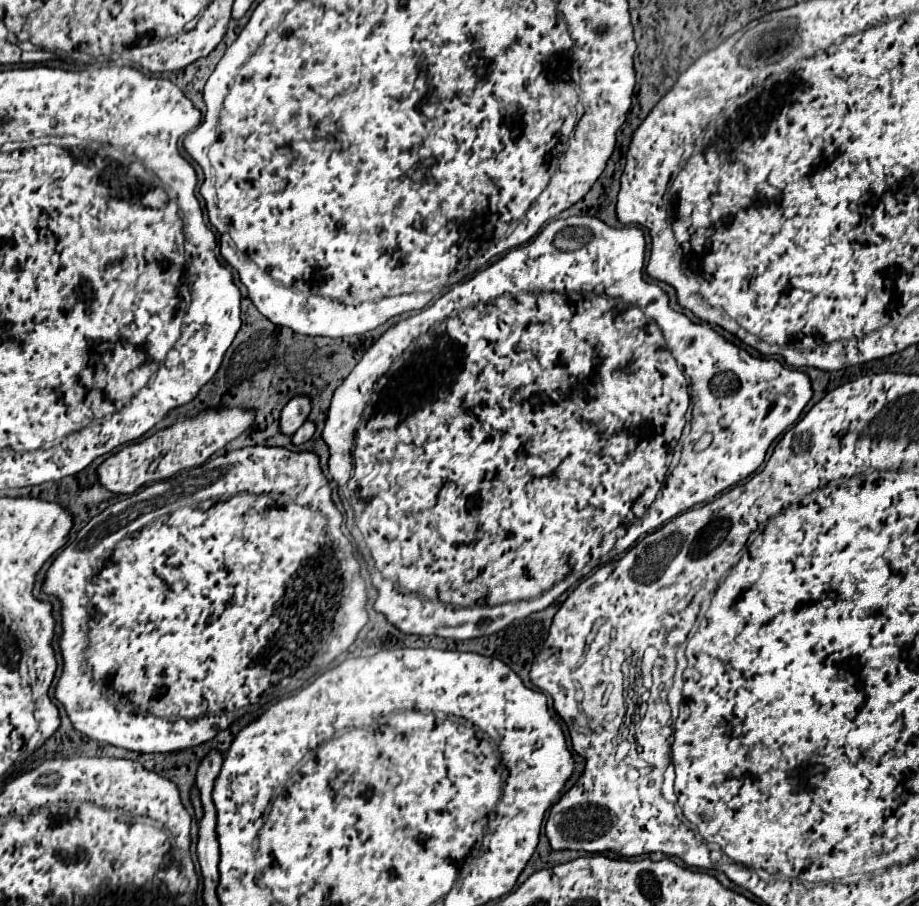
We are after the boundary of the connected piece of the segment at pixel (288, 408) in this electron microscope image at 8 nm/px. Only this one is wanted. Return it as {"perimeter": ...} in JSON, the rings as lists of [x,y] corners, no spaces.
{"perimeter":[[[298,394],[296,398],[288,400],[288,404],[282,410],[280,430],[284,434],[294,434],[304,424],[304,420],[310,414],[310,410],[312,410],[312,400],[306,394]]]}

